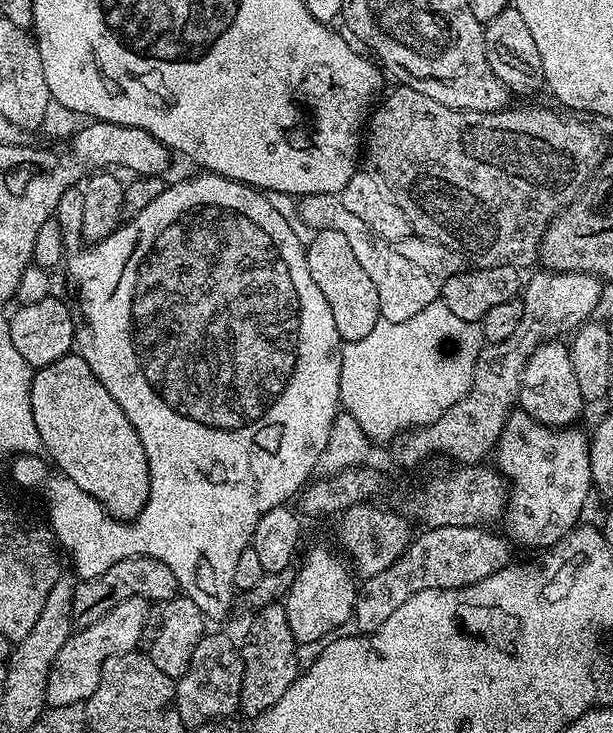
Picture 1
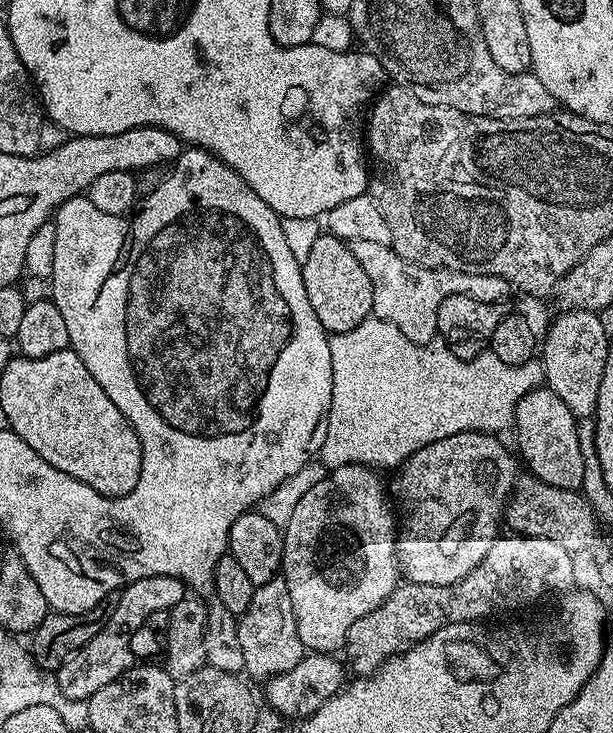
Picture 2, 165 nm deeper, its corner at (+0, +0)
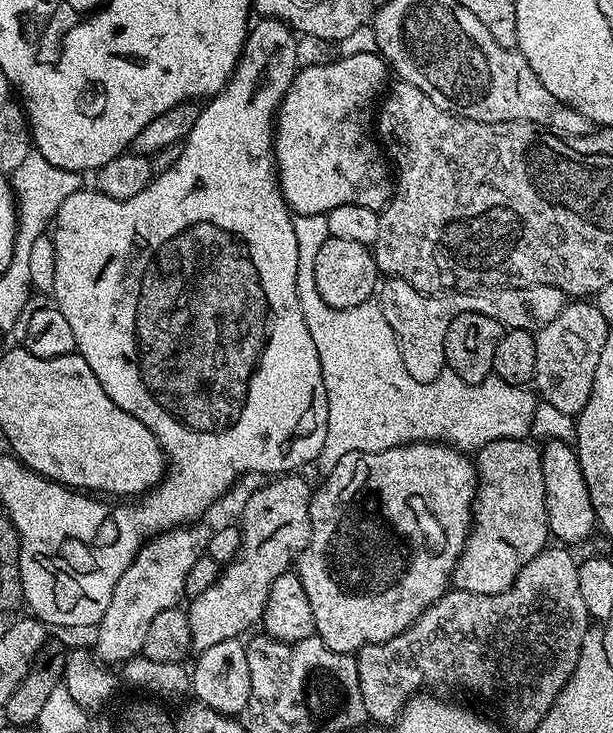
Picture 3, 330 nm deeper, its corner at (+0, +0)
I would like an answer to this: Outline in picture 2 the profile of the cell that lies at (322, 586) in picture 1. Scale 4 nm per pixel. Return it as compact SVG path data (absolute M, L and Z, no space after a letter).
M347 464L331 469L318 486L306 493L294 506L290 522L283 528L284 562L282 578L294 602L294 618L298 622L298 638L312 654L336 654L347 645L350 626L358 618L366 618L370 610L382 606L401 583L400 560L396 557L398 523L388 505L390 492L379 471L367 464Z

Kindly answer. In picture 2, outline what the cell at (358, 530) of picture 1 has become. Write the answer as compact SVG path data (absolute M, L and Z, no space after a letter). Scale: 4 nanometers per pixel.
M463 432L422 446L422 450L410 454L400 465L390 488L395 499L397 496L408 511L408 525L399 529L396 557L400 560L401 573L411 583L448 586L466 578L466 574L486 558L490 546L494 546L502 532L500 524L502 528L506 501L518 479L516 464L518 460L513 449L511 452L500 438L487 432Z

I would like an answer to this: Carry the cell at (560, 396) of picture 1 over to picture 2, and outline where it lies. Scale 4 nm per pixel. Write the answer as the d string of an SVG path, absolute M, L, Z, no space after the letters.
M546 386L531 388L518 402L514 433L520 443L518 456L528 463L527 471L542 482L559 488L579 489L584 482L584 459L580 445L580 426L577 416Z

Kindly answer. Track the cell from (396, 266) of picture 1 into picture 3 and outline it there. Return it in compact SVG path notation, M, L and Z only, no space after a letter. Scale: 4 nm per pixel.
M390 276L379 281L378 303L390 330L394 330L398 350L410 378L428 384L431 380L437 380L440 373L445 371L444 338L450 322L458 314L486 314L486 318L494 318L505 330L517 328L535 333L545 328L564 309L566 297L562 290L545 284L535 284L529 288L501 286L469 293L455 291L439 296L414 290L414 286L404 280Z

